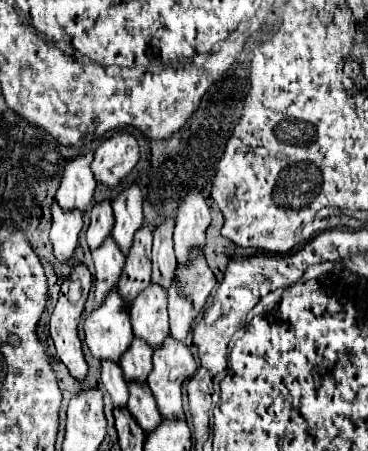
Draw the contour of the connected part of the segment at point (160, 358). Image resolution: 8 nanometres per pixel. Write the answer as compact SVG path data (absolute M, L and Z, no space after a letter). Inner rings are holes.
M166 338L154 354L154 370L148 386L164 420L186 420L182 410L182 384L196 372L196 362L184 342Z

